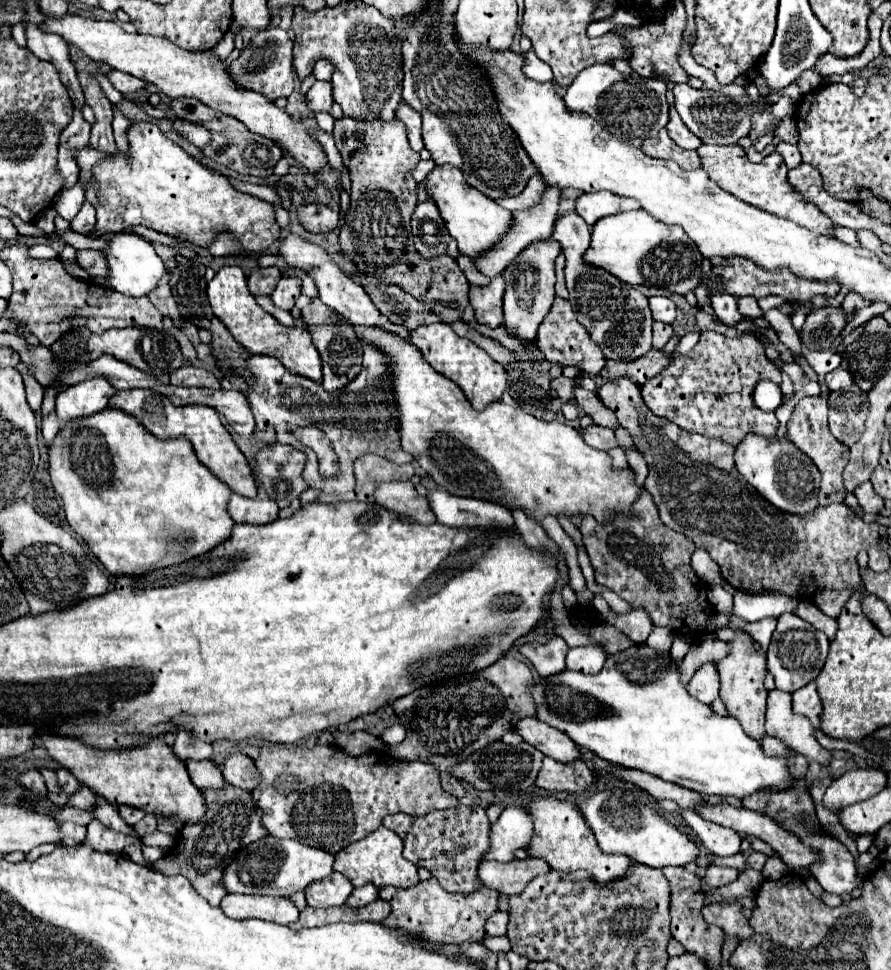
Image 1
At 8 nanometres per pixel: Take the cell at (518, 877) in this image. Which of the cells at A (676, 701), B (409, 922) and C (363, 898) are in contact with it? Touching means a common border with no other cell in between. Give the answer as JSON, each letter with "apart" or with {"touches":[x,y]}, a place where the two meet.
{"A":"apart","B":{"touches":[492,889]},"C":"apart"}

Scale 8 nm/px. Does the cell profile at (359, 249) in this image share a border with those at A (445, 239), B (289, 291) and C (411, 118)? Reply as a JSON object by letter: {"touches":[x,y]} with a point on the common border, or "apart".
{"A":{"touches":[414,240]},"B":"apart","C":{"touches":[406,135]}}

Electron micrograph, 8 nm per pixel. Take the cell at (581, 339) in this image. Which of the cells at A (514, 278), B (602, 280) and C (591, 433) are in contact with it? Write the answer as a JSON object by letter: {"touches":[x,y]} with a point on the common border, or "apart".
{"A":{"touches":[544,317]},"B":{"touches":[586,328]},"C":"apart"}

